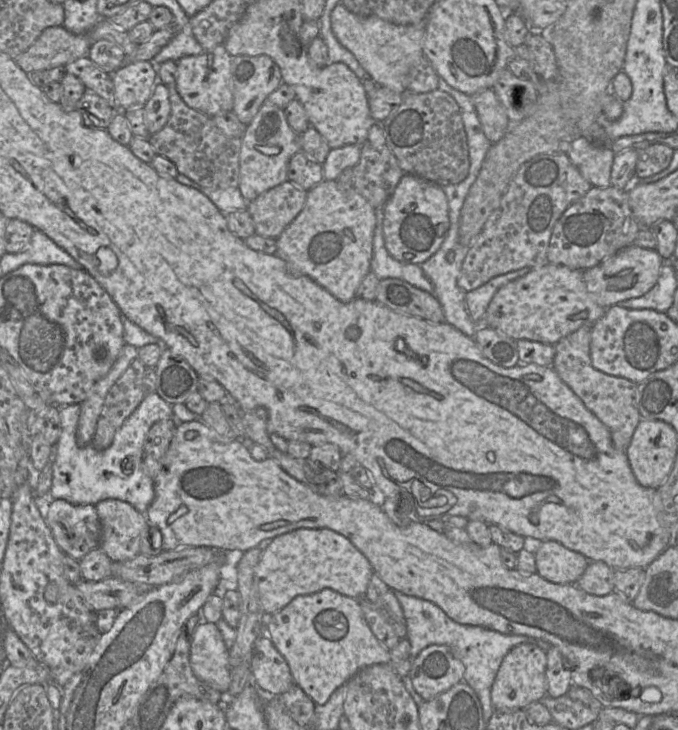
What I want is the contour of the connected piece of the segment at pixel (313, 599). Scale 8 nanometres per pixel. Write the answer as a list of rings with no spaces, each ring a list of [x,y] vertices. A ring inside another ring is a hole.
[[[331,589],[296,596],[273,615],[264,615],[264,633],[287,661],[293,680],[315,704],[325,704],[332,693],[358,671],[375,664],[390,666],[400,678],[409,674],[412,659],[394,661],[365,622],[358,599]]]

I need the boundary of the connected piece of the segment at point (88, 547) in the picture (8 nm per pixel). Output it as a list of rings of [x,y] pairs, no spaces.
[[[51,500],[44,519],[60,549],[78,561],[100,545],[101,523],[95,505]]]

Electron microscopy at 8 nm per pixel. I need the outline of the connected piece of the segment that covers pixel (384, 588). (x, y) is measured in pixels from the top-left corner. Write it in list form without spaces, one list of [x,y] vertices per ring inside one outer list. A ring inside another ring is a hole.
[[[375,573],[371,577],[364,598],[383,614],[400,640],[406,638],[405,617],[394,591]]]

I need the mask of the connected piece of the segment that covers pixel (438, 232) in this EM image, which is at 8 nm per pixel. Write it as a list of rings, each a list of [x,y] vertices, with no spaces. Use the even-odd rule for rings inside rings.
[[[404,173],[384,205],[385,247],[396,260],[421,265],[441,247],[450,227],[449,206],[443,188]]]

